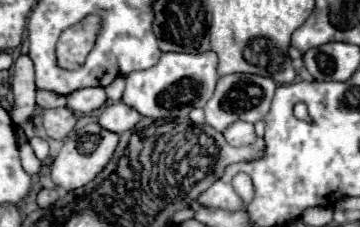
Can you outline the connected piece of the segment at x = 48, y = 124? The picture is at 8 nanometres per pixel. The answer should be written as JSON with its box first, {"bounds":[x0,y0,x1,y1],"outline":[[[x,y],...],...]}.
{"bounds":[42,108,76,140],"outline":[[[58,108],[58,110],[44,110],[42,112],[44,130],[50,138],[62,140],[66,138],[74,126],[76,126],[76,114],[70,108]]]}

